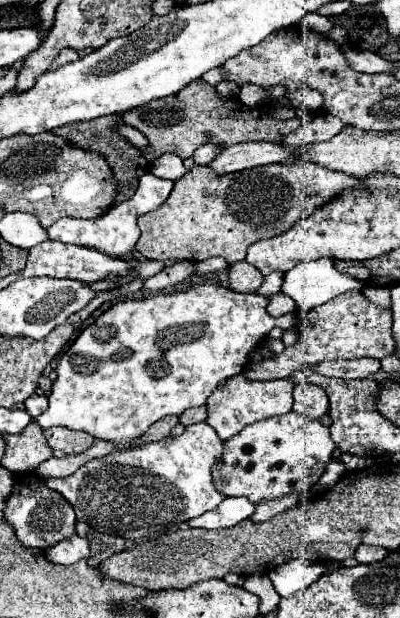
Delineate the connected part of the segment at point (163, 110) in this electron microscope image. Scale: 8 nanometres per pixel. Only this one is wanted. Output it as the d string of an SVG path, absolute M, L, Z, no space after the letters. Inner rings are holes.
M203 79L189 83L185 89L181 89L181 93L175 93L173 97L151 101L149 105L143 105L141 109L123 113L121 119L125 125L139 129L147 137L149 147L141 151L141 155L145 155L147 161L153 161L157 155L163 155L163 153L175 153L181 159L185 159L185 157L191 157L193 151L203 143L215 143L221 147L229 147L243 141L281 143L283 135L303 125L303 121L297 117L291 121L275 121L269 115L269 105L251 109L237 99L221 99L215 93L215 87L211 87Z

